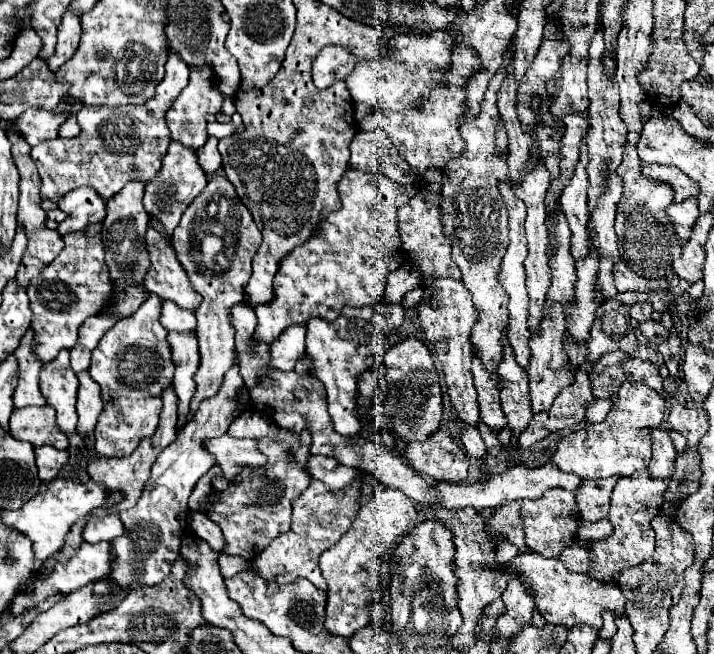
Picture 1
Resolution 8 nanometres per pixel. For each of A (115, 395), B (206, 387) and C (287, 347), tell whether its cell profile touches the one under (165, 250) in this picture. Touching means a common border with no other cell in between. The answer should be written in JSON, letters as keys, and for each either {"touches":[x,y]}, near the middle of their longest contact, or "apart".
{"A":{"touches":[154,294]},"B":{"touches":[187,275]},"C":"apart"}

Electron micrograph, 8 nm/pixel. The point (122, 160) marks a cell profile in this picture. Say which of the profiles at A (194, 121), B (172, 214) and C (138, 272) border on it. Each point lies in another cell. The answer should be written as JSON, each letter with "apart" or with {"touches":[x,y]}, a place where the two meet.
{"A":{"touches":[172,103]},"B":{"touches":[161,164]},"C":{"touches":[125,186]}}

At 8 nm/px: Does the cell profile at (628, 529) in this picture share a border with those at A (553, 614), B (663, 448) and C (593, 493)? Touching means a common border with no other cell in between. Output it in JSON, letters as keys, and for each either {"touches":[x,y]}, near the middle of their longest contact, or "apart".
{"A":{"touches":[595,579]},"B":{"touches":[656,477]},"C":{"touches":[610,496]}}

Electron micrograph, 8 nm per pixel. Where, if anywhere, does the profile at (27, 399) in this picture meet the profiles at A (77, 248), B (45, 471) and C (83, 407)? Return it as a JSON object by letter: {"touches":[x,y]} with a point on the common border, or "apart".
{"A":{"touches":[31,346]},"B":"apart","C":"apart"}

